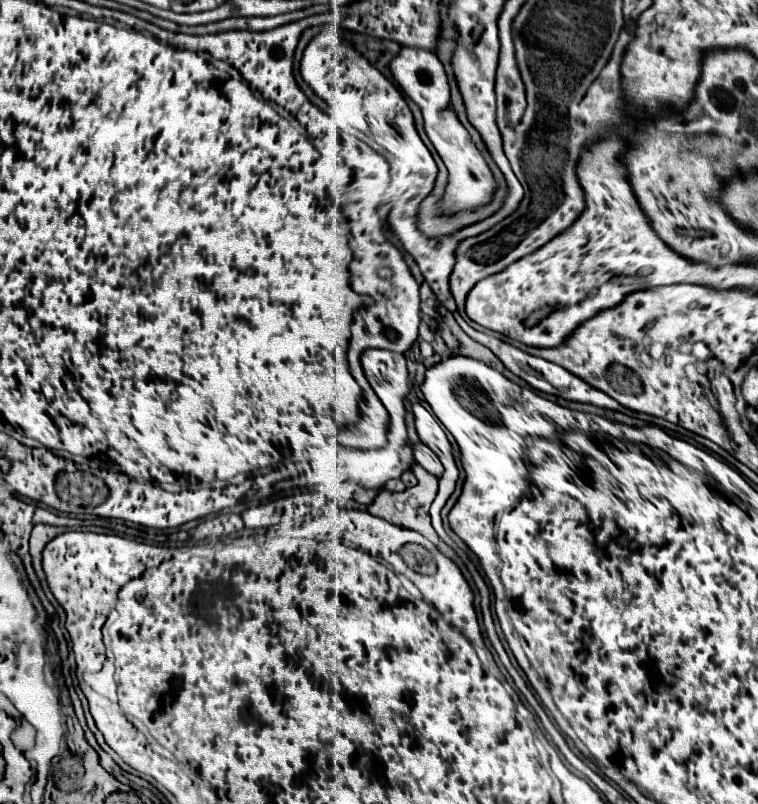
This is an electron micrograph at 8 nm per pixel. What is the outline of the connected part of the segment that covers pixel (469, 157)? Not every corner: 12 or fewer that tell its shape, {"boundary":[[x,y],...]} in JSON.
{"boundary":[[449,107],[425,131],[449,169],[441,211],[491,201],[487,163]]}

